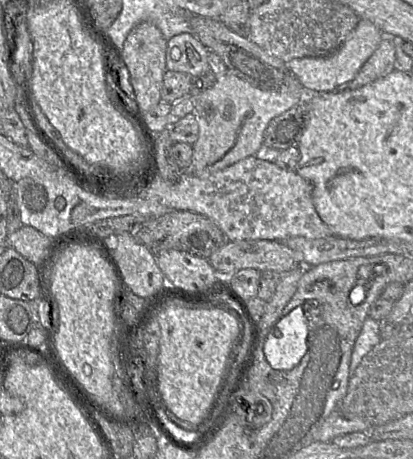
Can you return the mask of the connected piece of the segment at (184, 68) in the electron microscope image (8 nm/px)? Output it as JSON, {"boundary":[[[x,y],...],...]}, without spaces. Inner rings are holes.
{"boundary":[[[177,34],[167,42],[166,68],[199,76],[210,69],[208,51],[194,34]]]}

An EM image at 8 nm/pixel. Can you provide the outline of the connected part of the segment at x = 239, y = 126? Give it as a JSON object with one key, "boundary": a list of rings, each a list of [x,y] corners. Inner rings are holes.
{"boundary":[[[229,70],[216,83],[194,97],[194,113],[199,125],[199,136],[193,144],[189,171],[206,178],[244,158],[253,156],[263,144],[265,129],[276,116],[303,102],[307,91],[300,81],[289,73],[276,90],[262,90]]]}

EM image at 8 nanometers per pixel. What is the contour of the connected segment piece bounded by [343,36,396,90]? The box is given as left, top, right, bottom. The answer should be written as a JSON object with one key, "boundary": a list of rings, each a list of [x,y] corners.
{"boundary":[[[383,36],[378,48],[364,63],[358,74],[343,90],[359,89],[369,83],[381,79],[395,70],[395,47],[388,36]]]}

